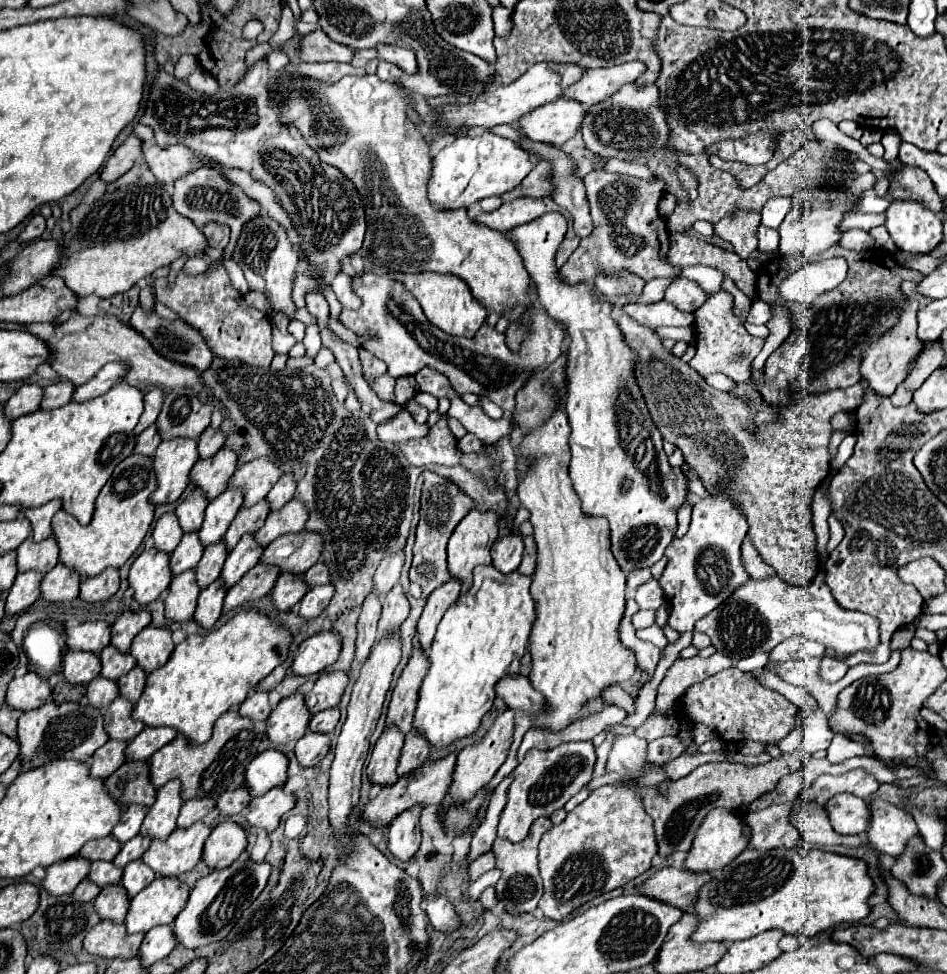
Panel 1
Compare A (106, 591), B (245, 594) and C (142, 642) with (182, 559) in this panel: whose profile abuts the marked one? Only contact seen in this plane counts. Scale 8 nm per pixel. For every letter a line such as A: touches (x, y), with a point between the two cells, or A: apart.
A: apart
B: apart
C: apart

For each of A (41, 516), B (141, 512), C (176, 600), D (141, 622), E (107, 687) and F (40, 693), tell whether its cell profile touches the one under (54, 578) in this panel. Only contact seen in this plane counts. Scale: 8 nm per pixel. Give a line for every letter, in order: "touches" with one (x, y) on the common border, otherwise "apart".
A: apart
B: touches (72, 568)
C: apart
D: apart
E: apart
F: apart

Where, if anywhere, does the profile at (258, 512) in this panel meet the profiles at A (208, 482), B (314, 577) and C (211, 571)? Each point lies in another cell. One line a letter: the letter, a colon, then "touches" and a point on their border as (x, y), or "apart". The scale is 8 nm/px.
A: apart
B: apart
C: touches (226, 544)

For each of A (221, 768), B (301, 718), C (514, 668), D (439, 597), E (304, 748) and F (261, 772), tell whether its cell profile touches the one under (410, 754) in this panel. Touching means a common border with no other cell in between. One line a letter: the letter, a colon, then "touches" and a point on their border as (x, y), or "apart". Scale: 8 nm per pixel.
A: apart
B: apart
C: touches (421, 736)
D: apart
E: apart
F: apart

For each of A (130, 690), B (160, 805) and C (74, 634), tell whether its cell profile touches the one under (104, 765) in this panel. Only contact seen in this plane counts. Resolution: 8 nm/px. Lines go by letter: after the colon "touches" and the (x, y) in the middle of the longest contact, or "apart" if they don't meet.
A: apart
B: apart
C: apart

